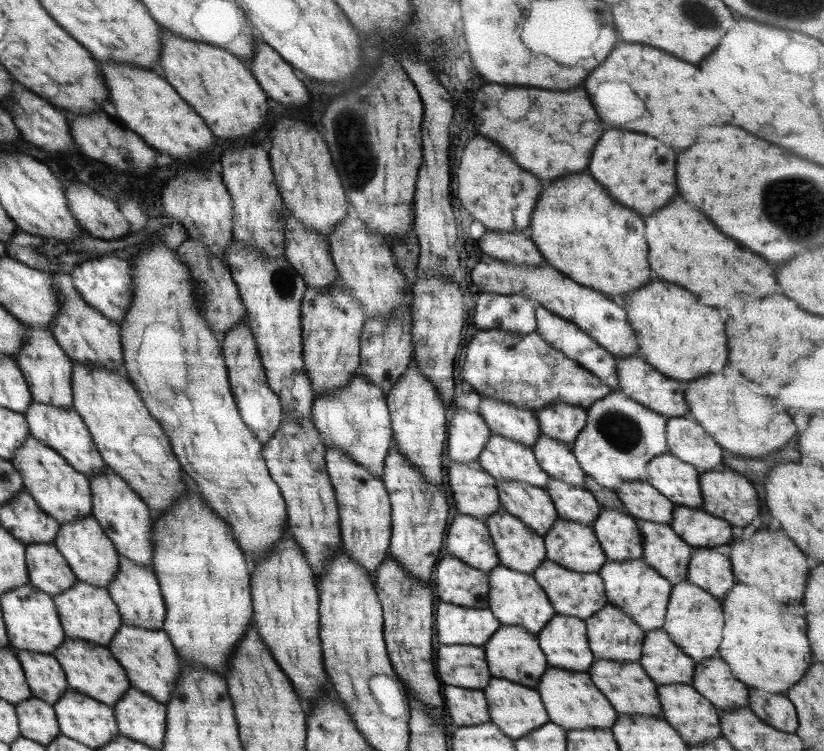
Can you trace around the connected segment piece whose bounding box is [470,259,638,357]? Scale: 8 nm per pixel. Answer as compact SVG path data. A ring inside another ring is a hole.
M500 260L478 262L470 272L470 278L481 293L512 295L518 294L536 300L538 306L551 314L572 322L581 332L593 339L601 348L615 357L637 354L638 343L629 326L626 310L605 298L600 292L585 288L563 276L552 266L511 266Z

